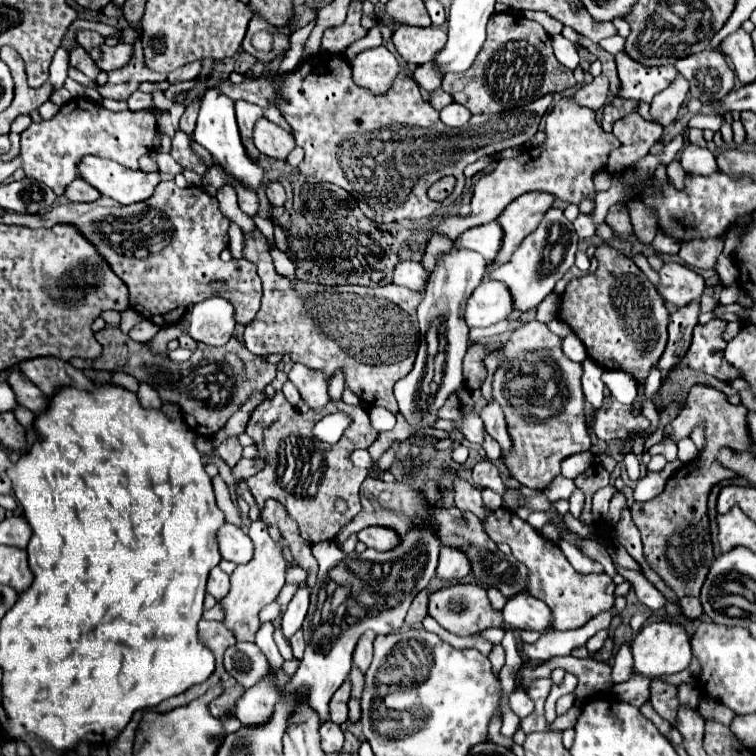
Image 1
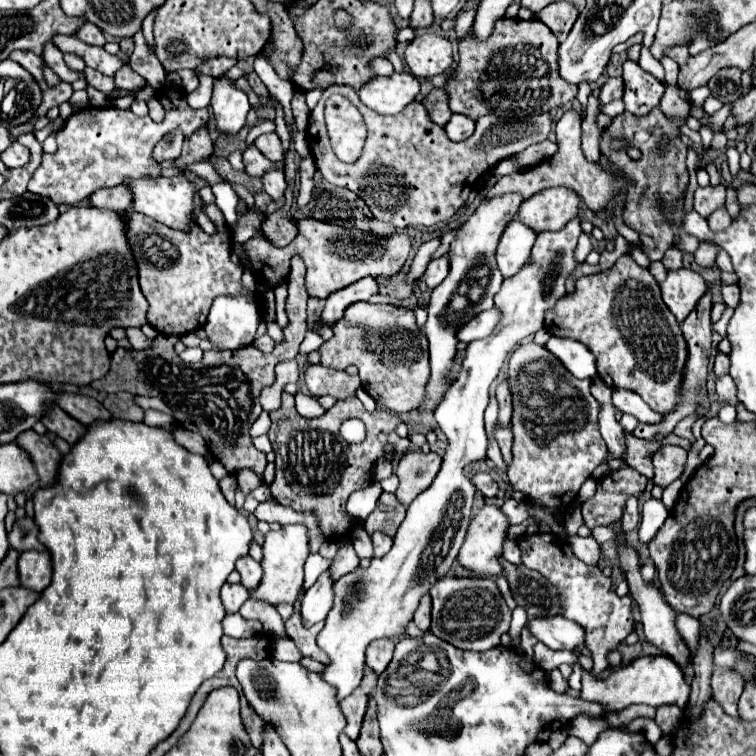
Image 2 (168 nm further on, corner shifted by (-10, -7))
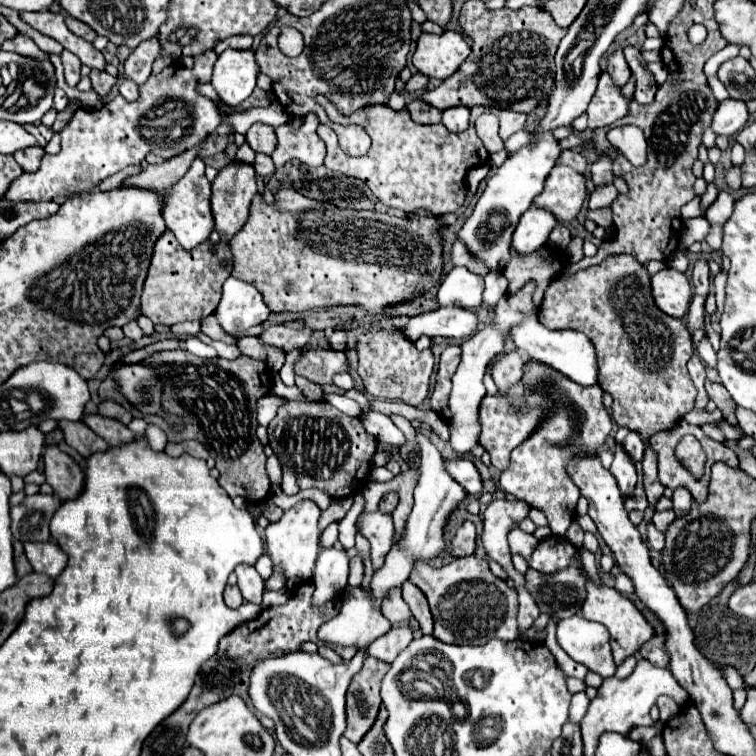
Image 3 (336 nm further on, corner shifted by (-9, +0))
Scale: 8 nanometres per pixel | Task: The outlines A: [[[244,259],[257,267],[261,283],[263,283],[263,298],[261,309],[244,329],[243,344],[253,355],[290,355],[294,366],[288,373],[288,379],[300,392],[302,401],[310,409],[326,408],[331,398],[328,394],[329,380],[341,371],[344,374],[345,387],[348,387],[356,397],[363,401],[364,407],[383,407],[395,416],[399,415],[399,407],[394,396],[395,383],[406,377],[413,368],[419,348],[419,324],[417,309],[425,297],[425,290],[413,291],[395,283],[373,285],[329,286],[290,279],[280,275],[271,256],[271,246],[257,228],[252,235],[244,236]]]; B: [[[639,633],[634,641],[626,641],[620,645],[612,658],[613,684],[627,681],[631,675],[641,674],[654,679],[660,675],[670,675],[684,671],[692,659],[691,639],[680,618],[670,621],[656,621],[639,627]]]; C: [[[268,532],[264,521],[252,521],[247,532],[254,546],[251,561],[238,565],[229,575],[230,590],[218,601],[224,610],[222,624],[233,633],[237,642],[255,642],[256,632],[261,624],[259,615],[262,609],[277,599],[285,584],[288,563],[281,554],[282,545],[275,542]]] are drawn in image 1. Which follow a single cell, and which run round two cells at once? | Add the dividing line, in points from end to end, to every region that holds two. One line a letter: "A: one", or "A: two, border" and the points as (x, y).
A: two, border (294, 364), (298, 362), (318, 370), (328, 380)
B: two, border (631, 642), (632, 658), (633, 674)
C: one

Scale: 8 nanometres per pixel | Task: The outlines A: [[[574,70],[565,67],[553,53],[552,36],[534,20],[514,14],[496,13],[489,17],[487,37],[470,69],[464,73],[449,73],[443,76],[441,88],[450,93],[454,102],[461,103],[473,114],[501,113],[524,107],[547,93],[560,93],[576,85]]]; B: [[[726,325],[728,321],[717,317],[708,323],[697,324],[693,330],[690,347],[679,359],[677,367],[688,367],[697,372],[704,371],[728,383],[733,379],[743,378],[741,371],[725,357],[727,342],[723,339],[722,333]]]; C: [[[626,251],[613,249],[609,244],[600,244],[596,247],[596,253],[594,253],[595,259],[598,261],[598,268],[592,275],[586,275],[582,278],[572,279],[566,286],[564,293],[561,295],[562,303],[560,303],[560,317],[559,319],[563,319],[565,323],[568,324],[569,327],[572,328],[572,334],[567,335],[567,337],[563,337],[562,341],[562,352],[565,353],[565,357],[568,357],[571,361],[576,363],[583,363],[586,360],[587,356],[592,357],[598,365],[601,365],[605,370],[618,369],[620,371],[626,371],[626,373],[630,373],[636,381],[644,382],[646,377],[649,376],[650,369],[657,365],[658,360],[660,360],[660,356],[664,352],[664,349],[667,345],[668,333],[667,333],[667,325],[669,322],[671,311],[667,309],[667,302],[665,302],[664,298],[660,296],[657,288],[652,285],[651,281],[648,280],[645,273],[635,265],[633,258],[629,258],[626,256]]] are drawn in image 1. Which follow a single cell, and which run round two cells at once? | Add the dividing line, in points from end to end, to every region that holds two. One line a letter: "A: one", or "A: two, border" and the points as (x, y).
A: one
B: one
C: two, border (572, 332), (585, 347), (587, 355)

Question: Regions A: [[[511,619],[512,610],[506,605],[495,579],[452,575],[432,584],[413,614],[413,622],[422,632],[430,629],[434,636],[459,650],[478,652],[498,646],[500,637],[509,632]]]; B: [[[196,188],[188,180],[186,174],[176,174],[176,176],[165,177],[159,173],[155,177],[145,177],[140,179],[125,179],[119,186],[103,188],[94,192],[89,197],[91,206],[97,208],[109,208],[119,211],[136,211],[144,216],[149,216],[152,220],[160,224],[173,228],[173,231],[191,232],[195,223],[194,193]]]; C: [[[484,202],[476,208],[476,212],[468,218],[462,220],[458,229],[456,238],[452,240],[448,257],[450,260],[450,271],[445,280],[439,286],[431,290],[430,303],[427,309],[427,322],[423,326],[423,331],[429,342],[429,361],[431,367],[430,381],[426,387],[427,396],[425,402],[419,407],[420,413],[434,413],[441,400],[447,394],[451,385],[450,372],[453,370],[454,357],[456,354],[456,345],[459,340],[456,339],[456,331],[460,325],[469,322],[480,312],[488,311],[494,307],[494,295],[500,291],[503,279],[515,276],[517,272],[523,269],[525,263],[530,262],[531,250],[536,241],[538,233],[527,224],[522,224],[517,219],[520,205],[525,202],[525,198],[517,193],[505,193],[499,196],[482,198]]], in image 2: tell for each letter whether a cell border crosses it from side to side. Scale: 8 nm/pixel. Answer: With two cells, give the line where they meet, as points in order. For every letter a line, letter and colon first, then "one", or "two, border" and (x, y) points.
A: two, border (429, 593), (431, 601), (430, 628)
B: two, border (124, 182), (132, 191), (133, 210)
C: two, border (516, 219), (514, 218), (503, 229), (496, 246), (495, 262), (503, 278)

